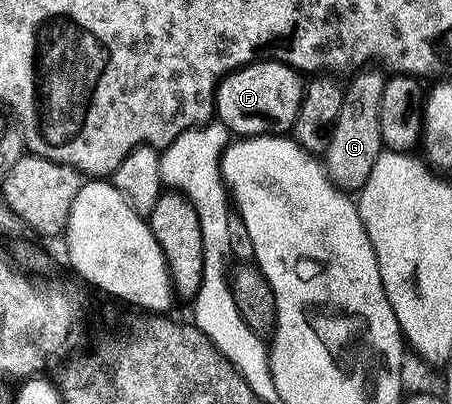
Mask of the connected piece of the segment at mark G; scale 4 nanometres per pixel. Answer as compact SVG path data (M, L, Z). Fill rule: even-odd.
M362 69L352 76L348 84L344 84L345 96L337 107L337 120L335 129L331 133L331 141L323 153L323 166L328 173L329 179L341 190L347 193L359 191L371 175L371 169L375 169L382 162L381 151L383 144L379 133L379 104L383 102L383 85L387 75L381 69Z

